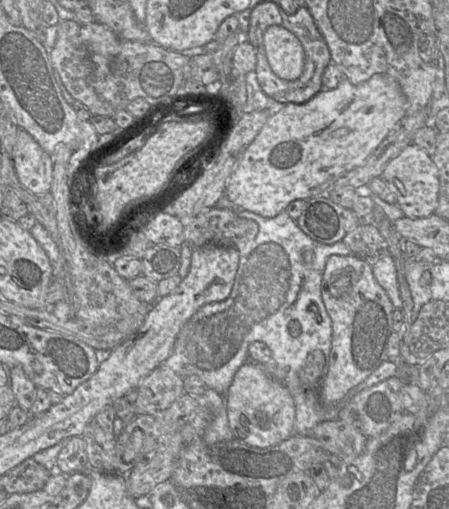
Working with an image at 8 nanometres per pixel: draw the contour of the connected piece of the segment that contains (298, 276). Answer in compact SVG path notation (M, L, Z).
M225 191L224 195L220 200L216 203L216 207L224 208L233 211L235 214L237 214L241 218L245 218L248 220L254 221L259 228L259 231L257 235L254 238L241 238L236 243L236 249L239 253L239 266L236 273L236 277L234 280L233 288L230 293L230 295L218 302L212 302L205 306L203 306L198 312L193 315L187 323L181 328L179 334L177 335L177 338L175 340L175 344L173 347L173 350L170 354L170 356L160 365L170 368L172 371L174 371L177 375L179 375L181 378L185 378L191 375L196 375L199 378L201 378L204 383L209 386L214 391L209 390L209 394L205 394L202 397L196 397L201 398L202 400L206 400L206 406L210 413L211 413L211 420L209 426L206 428L203 439L207 444L215 444L221 441L227 441L234 438L234 435L230 429L229 422L228 422L228 416L227 416L227 410L226 410L226 404L225 404L225 393L227 392L228 388L230 387L232 380L234 378L234 375L238 371L238 369L247 361L249 361L248 358L248 348L249 345L254 341L262 341L265 343L271 350L271 356L272 360L276 363L276 365L279 368L279 381L282 382L289 392L291 393L294 402L295 402L295 408L296 408L296 415L295 415L295 422L294 422L294 434L293 435L312 435L313 428L320 423L320 409L322 406L322 402L319 398L319 395L317 393L313 393L312 391L305 391L305 389L302 387L300 380L299 380L299 371L306 360L308 354L314 350L321 350L324 352L324 354L328 357L330 350L331 350L331 341L332 341L332 321L327 313L327 310L325 308L325 305L322 300L322 294L321 294L321 286L322 286L322 278L324 269L326 266L327 259L331 255L341 255L346 256L351 254L351 250L342 242L339 241L334 244L323 244L318 241L313 240L308 235L306 235L300 227L297 225L296 221L293 220L285 211L281 212L277 216L273 218L265 218L262 217L256 213L253 213L251 211L245 210L237 205L235 205L233 202L231 202L226 196Z

